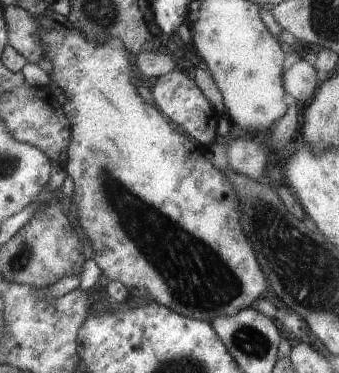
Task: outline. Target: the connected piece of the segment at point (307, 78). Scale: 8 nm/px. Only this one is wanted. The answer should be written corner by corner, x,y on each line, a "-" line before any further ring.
291,58
282,84
285,84
286,94
291,100
306,102
317,90
319,81
313,65
302,59

